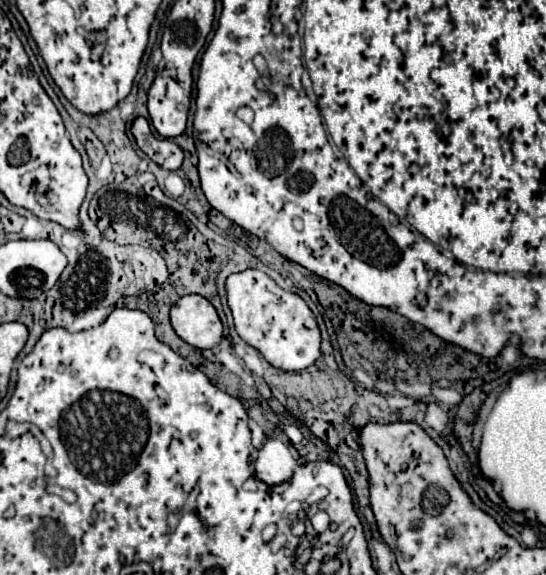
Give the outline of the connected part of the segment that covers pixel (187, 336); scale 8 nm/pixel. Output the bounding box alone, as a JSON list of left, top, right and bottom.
[171,295,223,349]

